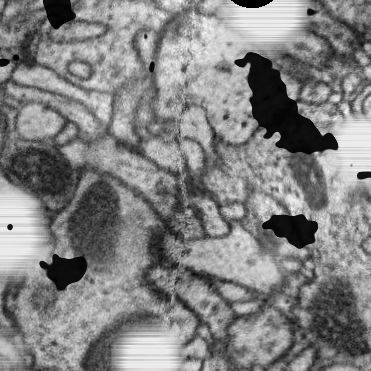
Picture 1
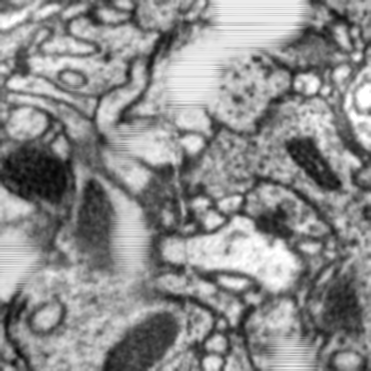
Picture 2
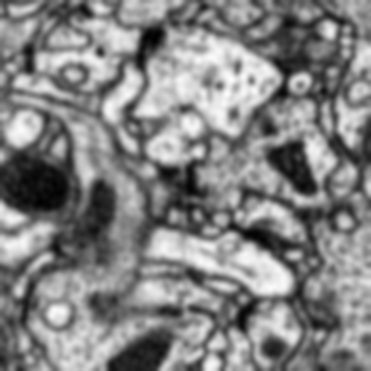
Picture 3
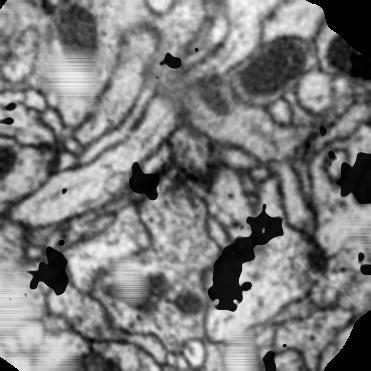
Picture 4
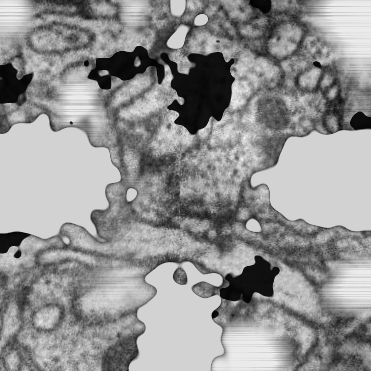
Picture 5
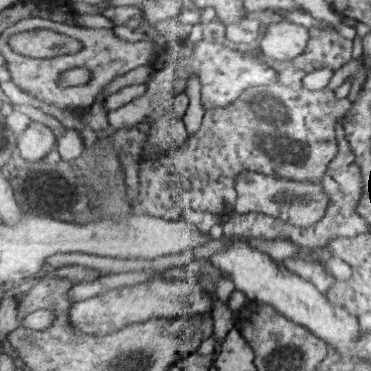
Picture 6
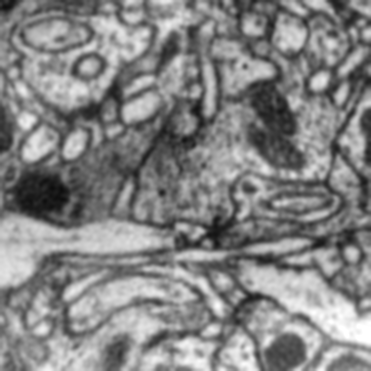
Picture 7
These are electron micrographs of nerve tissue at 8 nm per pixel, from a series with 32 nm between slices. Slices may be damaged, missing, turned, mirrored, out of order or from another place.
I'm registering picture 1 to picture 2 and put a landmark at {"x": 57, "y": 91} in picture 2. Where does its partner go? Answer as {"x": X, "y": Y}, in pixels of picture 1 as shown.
{"x": 66, "y": 87}

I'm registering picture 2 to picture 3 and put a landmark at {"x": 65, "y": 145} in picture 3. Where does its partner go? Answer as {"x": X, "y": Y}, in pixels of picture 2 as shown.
{"x": 65, "y": 140}

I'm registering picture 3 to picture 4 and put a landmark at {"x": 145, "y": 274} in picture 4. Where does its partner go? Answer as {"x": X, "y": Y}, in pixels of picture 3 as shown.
{"x": 271, "y": 172}

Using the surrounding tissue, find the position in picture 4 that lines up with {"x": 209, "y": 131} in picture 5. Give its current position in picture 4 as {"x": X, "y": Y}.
{"x": 214, "y": 240}

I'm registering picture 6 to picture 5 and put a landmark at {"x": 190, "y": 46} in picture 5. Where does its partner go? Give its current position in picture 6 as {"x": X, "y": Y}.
{"x": 184, "y": 54}

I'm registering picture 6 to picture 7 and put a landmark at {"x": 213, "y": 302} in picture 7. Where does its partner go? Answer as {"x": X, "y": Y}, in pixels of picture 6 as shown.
{"x": 215, "y": 307}

